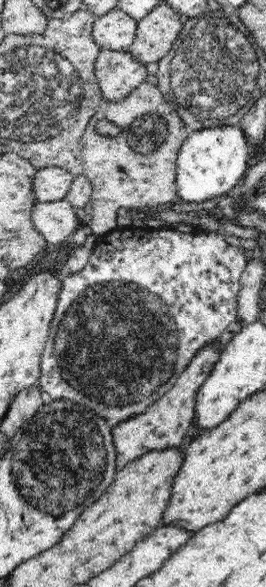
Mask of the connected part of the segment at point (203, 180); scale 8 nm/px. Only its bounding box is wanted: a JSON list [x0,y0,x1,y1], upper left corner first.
[175,127,249,203]

